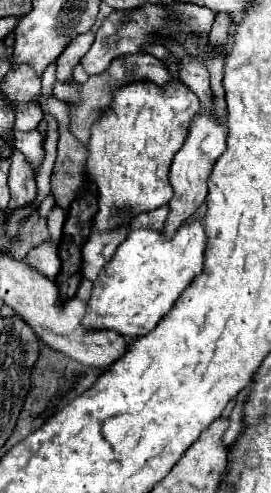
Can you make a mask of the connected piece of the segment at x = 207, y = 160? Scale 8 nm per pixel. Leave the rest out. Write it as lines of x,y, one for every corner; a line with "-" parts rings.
211,96
213,106
211,108
201,108
189,126
189,134
185,138
183,148
175,154
173,164
171,164
171,172
169,172
169,182
173,186
173,198
169,202
169,218
167,224
163,228
163,232
167,236
171,236
191,214
195,214
195,210
201,206
201,202
207,196
207,180
209,174
213,170
213,164
217,162
217,158
227,150
227,136
229,136
229,128
223,120
217,118
215,112
215,96

